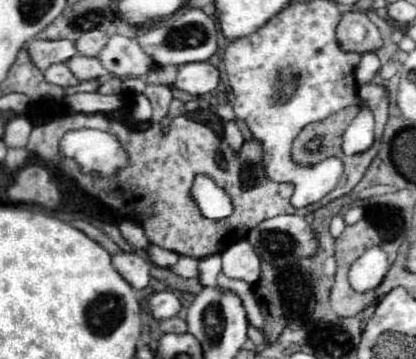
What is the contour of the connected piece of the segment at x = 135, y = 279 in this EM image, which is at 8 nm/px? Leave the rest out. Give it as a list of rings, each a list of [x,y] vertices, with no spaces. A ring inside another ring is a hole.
[[[118,252],[112,256],[118,274],[136,290],[144,290],[150,282],[150,262],[138,252]]]

